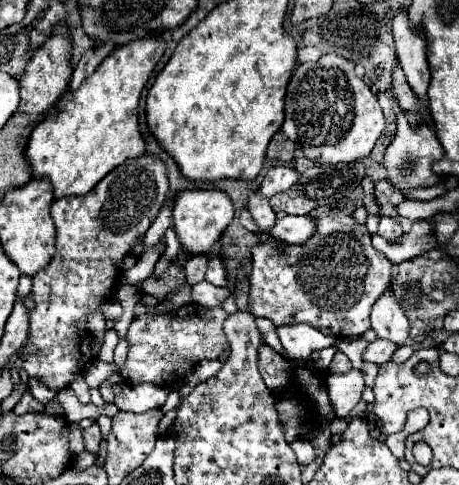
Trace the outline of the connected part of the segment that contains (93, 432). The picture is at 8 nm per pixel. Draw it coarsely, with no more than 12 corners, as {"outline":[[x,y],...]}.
{"outline":[[94,423],[84,429],[84,447],[88,453],[98,453],[100,427]]}

